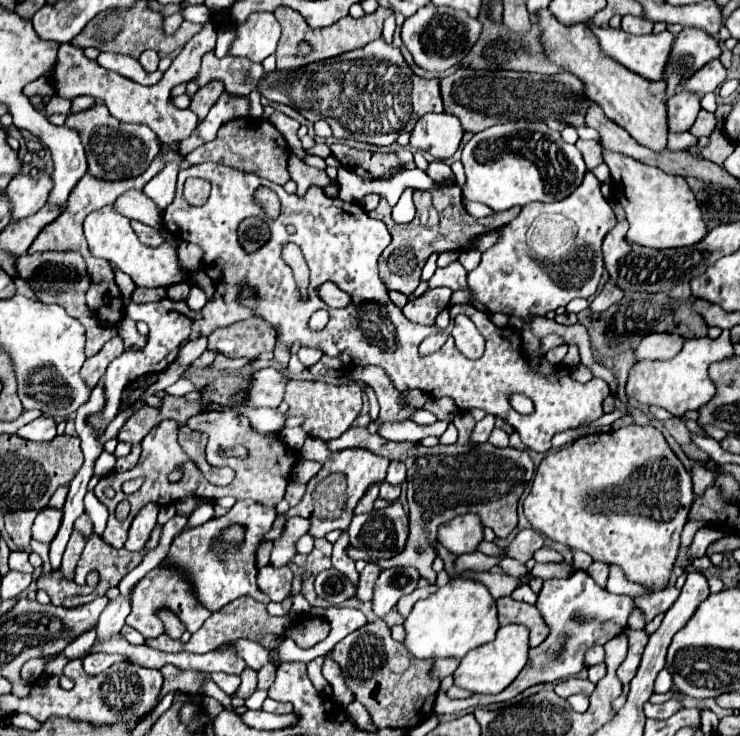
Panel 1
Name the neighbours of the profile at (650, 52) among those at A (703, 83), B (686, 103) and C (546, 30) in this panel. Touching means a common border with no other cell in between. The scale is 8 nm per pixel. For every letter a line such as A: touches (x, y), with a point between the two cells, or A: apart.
A: apart
B: apart
C: touches (617, 61)

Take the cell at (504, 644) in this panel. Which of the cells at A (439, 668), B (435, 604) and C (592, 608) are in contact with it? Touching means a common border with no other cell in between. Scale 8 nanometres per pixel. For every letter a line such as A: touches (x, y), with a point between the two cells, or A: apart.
A: touches (457, 667)
B: touches (481, 645)
C: touches (509, 684)

